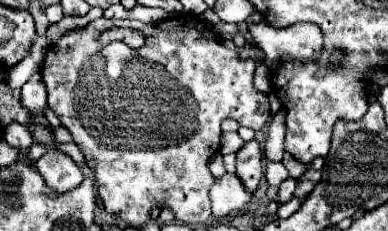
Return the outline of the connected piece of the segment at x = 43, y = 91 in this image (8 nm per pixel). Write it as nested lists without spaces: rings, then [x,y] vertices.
[[[29,78],[23,84],[21,100],[29,112],[43,114],[43,108],[47,106],[47,88],[45,88],[43,80],[41,78]]]

